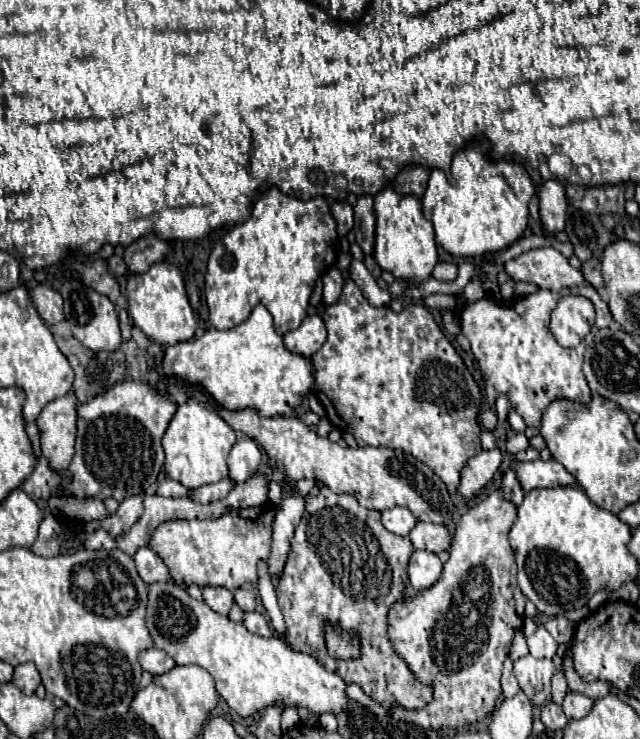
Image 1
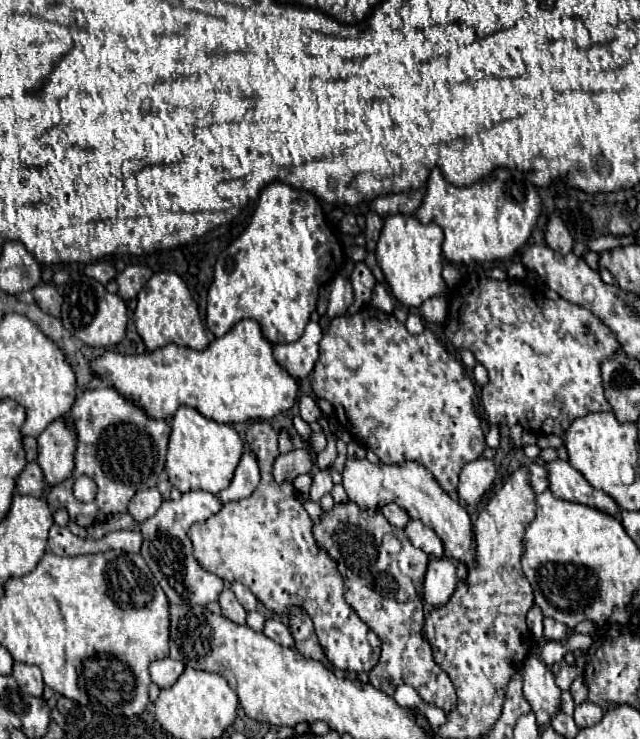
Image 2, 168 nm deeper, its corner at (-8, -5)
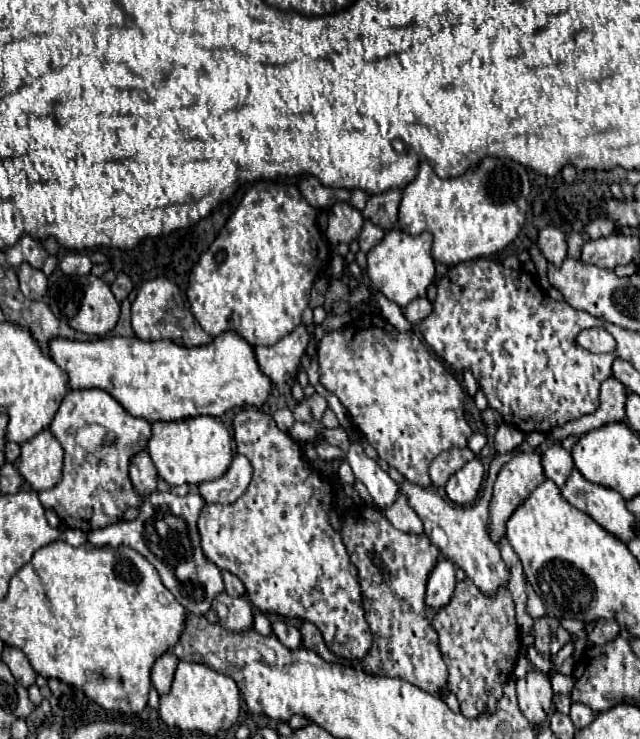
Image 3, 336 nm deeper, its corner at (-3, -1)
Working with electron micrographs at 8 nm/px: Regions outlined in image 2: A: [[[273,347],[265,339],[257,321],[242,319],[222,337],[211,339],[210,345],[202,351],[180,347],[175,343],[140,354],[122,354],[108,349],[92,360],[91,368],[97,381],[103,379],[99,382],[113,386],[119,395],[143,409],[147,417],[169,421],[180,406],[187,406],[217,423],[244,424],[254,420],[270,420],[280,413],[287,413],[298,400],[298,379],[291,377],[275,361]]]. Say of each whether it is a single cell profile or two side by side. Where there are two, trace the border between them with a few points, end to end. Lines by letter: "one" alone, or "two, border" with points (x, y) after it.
A: one

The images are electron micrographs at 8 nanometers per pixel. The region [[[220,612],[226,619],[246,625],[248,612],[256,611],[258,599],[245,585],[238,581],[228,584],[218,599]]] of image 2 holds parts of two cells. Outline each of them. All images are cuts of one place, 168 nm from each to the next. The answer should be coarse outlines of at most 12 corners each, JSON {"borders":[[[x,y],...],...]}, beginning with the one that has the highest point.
{"borders":[[[238,581],[228,584],[247,612],[256,611],[258,599]],[[227,585],[218,599],[226,619],[246,625],[248,612]]]}

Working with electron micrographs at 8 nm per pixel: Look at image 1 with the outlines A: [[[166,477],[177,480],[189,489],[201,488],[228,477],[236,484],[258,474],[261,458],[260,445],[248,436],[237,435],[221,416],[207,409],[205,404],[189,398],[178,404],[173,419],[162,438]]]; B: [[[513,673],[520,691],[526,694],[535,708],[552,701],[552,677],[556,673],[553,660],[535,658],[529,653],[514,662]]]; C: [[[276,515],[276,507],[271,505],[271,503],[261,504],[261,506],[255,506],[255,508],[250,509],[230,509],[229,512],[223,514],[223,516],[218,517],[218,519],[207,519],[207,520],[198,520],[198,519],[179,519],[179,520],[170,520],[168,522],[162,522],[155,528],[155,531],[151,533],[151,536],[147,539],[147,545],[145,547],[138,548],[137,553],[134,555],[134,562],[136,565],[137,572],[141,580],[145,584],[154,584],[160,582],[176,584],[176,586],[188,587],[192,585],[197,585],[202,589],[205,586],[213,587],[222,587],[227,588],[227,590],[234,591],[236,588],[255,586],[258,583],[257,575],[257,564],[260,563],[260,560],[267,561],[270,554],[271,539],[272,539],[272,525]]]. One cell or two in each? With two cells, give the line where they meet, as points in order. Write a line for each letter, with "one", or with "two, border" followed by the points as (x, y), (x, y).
A: two, border (237, 435), (226, 460), (228, 476)
B: one
C: two, border (148, 544), (168, 569), (170, 580)

